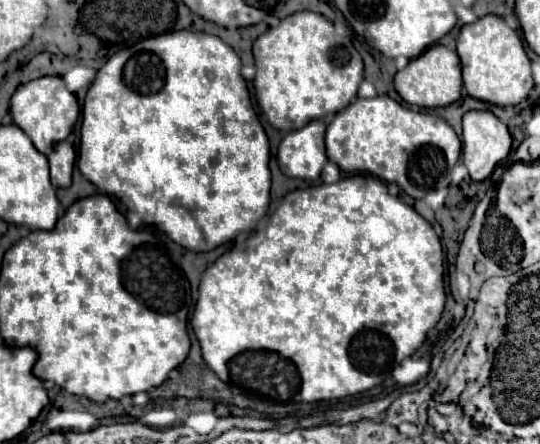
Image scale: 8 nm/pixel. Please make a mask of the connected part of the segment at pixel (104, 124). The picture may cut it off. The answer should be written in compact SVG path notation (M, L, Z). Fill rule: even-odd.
M170 31L139 41L130 49L118 51L98 71L98 75L84 99L78 167L88 181L92 181L102 191L106 185L106 193L118 197L126 205L125 217L132 229L137 230L143 226L158 227L172 241L176 241L178 245L182 245L190 251L212 251L218 245L232 241L240 231L252 231L258 225L258 221L266 215L268 203L270 203L271 187L271 172L268 164L270 160L269 141L252 109L250 93L246 87L246 81L240 75L240 69L242 69L240 57L220 37L206 35L206 33L194 33L194 31Z

